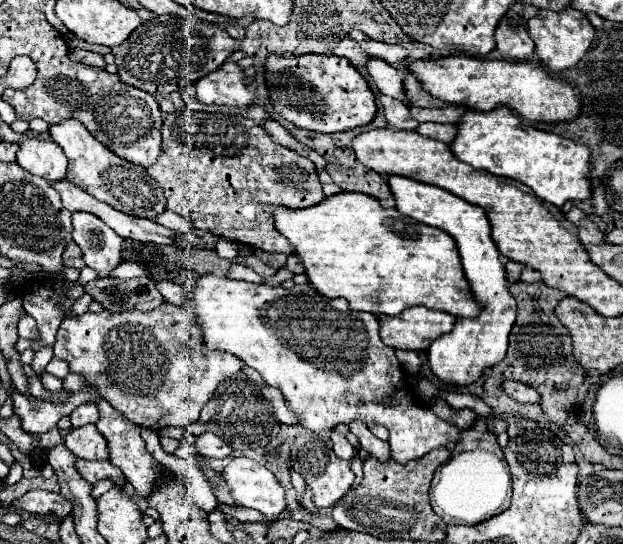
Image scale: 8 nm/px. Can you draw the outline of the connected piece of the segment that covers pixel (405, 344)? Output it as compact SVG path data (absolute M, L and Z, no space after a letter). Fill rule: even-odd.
M425 306L407 308L397 316L379 316L381 340L391 348L421 352L427 350L433 340L447 334L455 320L453 314L429 310Z

